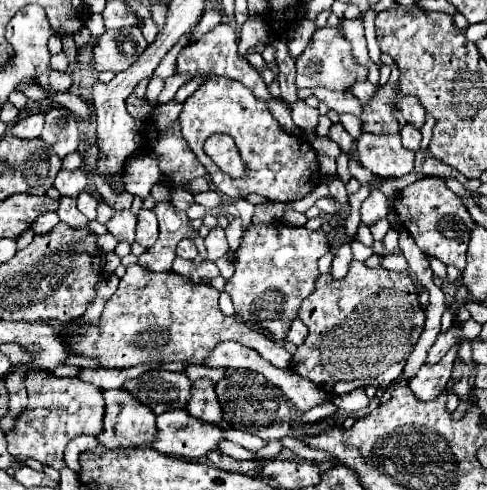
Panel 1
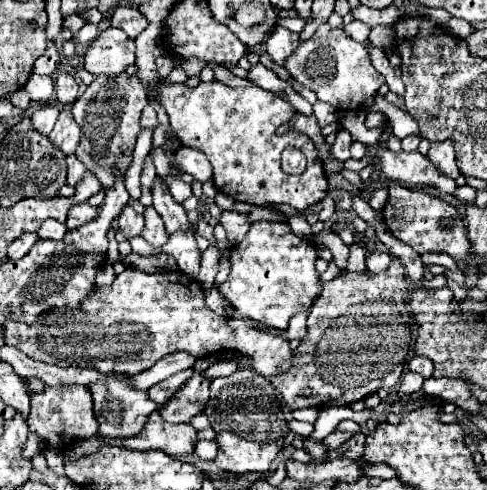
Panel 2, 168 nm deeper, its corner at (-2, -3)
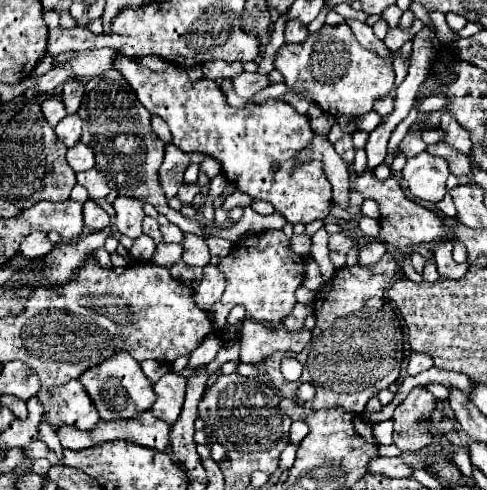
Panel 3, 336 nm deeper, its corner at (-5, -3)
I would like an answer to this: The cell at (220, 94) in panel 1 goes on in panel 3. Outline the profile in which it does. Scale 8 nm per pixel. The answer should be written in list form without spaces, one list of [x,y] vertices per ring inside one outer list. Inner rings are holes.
[[[125,54],[115,58],[115,70],[133,86],[139,102],[169,124],[177,148],[183,152],[209,154],[219,160],[231,188],[249,194],[253,200],[271,202],[291,224],[327,218],[331,208],[331,184],[327,184],[327,176],[323,176],[323,164],[311,160],[299,168],[293,166],[295,154],[311,144],[315,132],[311,130],[309,118],[299,114],[289,102],[267,98],[263,102],[249,100],[243,108],[233,108],[227,104],[215,80],[191,82],[179,66],[153,72]],[[275,164],[279,166],[277,170],[273,168]]]

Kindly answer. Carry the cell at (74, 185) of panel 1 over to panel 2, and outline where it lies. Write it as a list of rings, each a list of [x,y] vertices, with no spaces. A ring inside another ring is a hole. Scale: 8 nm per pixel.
[[[74,154],[66,156],[66,162],[68,162],[68,184],[76,186],[76,180],[80,180],[80,176],[84,174],[86,168],[84,168],[84,164]]]

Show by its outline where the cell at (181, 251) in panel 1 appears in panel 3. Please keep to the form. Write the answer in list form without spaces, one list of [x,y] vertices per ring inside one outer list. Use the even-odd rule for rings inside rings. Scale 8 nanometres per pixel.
[[[185,234],[181,244],[183,244],[183,262],[185,264],[201,268],[209,262],[211,254],[209,254],[209,248],[207,248],[203,238],[199,238],[195,234]]]

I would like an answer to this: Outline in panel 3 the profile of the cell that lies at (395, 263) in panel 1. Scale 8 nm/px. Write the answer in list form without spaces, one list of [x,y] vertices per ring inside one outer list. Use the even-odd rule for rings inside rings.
[[[373,240],[373,242],[367,244],[365,248],[361,248],[361,252],[359,252],[359,264],[361,264],[361,266],[377,264],[377,262],[383,258],[385,252],[387,252],[387,248],[385,248],[381,242]]]

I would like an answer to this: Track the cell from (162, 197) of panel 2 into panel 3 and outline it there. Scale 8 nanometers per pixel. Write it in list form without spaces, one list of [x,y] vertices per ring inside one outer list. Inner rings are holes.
[[[167,144],[165,158],[159,168],[159,182],[167,200],[171,200],[177,194],[179,186],[183,184],[183,172],[187,166],[189,166],[189,156],[181,152],[177,146]]]

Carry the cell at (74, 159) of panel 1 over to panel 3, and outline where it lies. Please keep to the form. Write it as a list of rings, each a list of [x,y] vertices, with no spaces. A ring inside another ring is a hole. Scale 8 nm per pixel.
[[[107,70],[95,78],[91,78],[87,84],[85,84],[85,96],[83,96],[83,104],[77,112],[83,120],[83,136],[81,136],[81,142],[87,144],[89,148],[93,148],[95,152],[95,158],[97,158],[97,166],[99,172],[103,172],[107,176],[107,184],[111,190],[115,190],[117,194],[121,196],[131,196],[131,198],[137,198],[141,202],[149,202],[153,204],[161,214],[167,212],[167,200],[165,200],[165,194],[159,186],[159,176],[157,176],[157,170],[159,170],[159,164],[163,160],[163,142],[153,134],[151,130],[151,124],[149,124],[149,118],[151,114],[147,112],[147,108],[143,108],[143,104],[139,104],[131,84],[127,84],[127,80],[123,80],[123,76],[119,76],[119,72],[115,70]]]

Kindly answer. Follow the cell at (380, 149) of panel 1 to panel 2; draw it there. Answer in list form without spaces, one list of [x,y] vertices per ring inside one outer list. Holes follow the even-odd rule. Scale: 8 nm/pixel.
[[[378,148],[378,164],[382,172],[392,182],[412,184],[418,188],[434,186],[444,194],[452,194],[456,184],[452,178],[444,176],[426,156],[420,152],[392,152],[388,148]]]

